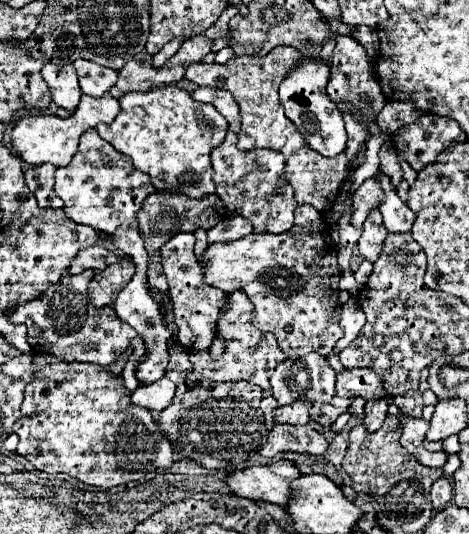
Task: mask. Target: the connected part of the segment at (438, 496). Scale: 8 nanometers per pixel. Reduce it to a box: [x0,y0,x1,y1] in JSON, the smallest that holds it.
[432,478,452,510]

